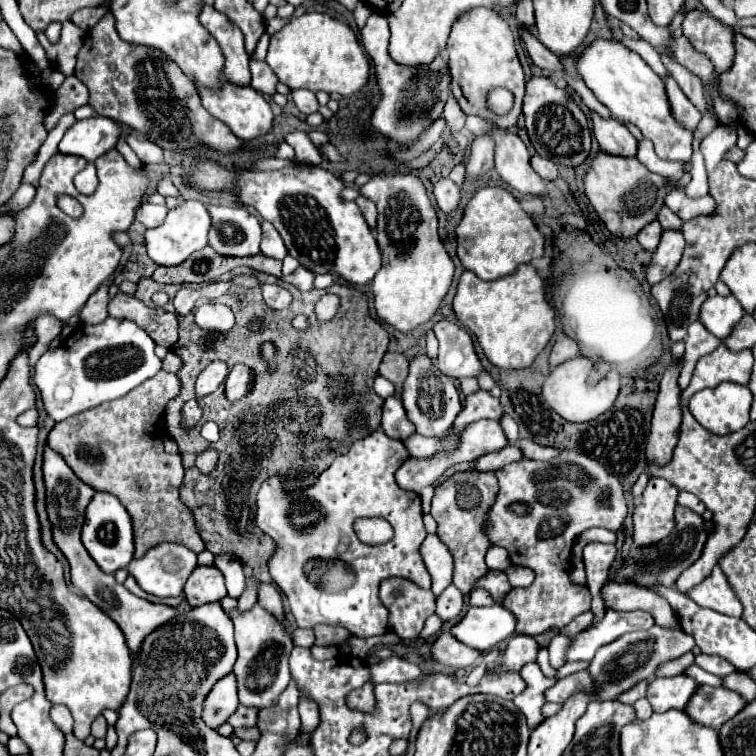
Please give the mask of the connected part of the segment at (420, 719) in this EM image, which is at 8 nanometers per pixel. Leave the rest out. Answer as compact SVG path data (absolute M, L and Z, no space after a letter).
M416 701L411 705L410 713L413 727L409 739L407 740L408 745L415 740L421 724L430 716L431 710L423 703Z

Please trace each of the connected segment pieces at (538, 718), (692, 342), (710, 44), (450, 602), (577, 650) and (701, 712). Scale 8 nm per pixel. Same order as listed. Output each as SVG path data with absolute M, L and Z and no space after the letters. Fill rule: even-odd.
M536 662L524 665L520 675L526 687L523 693L519 693L513 699L513 703L527 717L527 725L535 729L535 725L541 725L545 721L545 715L541 713L541 707L545 705L545 691L555 685L558 680L545 677Z
M695 321L689 325L687 331L687 339L685 339L685 367L681 370L678 383L681 389L687 388L695 369L695 363L699 357L703 357L705 353L715 351L721 345L721 339L717 339L715 335L711 335L703 323Z
M689 11L683 19L683 35L693 43L693 47L705 53L719 73L733 65L735 47L733 33L729 27L715 21L703 11Z
M449 585L449 587L437 597L437 611L435 611L435 613L441 617L443 623L447 623L447 621L455 619L455 617L461 613L463 603L465 603L463 593L461 593L455 585Z
M607 611L603 621L573 637L573 645L567 653L567 661L591 661L591 657L603 645L615 641L623 633L649 629L653 625L651 613L645 611Z
M701 685L685 711L693 721L701 725L721 727L731 717L735 717L735 713L739 713L745 705L747 701L731 689Z

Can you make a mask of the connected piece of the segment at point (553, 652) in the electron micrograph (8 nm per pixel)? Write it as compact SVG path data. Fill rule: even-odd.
M557 634L554 639L551 640L548 646L549 655L551 656L550 663L555 664L555 669L559 669L565 664L565 656L570 643L570 638L562 634Z

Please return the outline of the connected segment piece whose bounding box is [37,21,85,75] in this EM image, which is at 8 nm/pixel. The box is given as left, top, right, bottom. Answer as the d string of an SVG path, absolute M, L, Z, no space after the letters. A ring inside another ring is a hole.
M73 21L63 23L61 39L57 43L49 43L45 33L37 31L37 39L45 49L49 63L65 75L73 75L75 71L75 61L77 61L79 49L83 47L83 37L85 37L85 31L81 31Z

